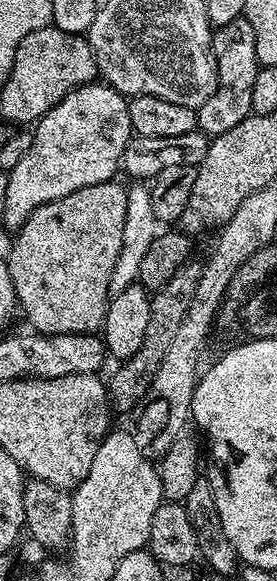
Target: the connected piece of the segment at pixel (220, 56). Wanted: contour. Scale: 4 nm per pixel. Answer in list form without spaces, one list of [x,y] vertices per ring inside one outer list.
[[[245,16],[227,22],[227,26],[216,29],[213,34],[213,60],[217,63],[217,84],[213,93],[196,108],[197,131],[212,138],[227,134],[234,126],[239,126],[252,113],[251,89],[259,67],[255,54],[255,33],[251,22]]]

